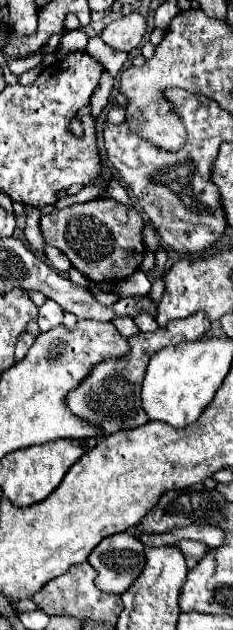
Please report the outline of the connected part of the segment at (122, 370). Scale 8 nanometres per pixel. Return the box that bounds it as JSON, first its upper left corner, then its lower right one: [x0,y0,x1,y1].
[67,312,209,434]

